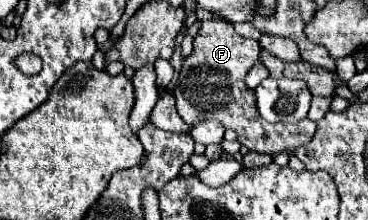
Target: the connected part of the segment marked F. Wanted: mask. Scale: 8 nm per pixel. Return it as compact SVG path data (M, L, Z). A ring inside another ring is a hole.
M208 19L202 21L192 47L194 47L192 53L184 57L182 71L174 87L178 115L188 125L198 125L210 119L220 121L226 129L236 131L238 141L246 149L268 155L296 151L314 137L318 123L312 119L304 119L296 125L286 125L286 123L268 123L260 117L256 107L256 95L244 83L250 67L260 59L262 47L258 41L244 39L234 31L230 23Z

